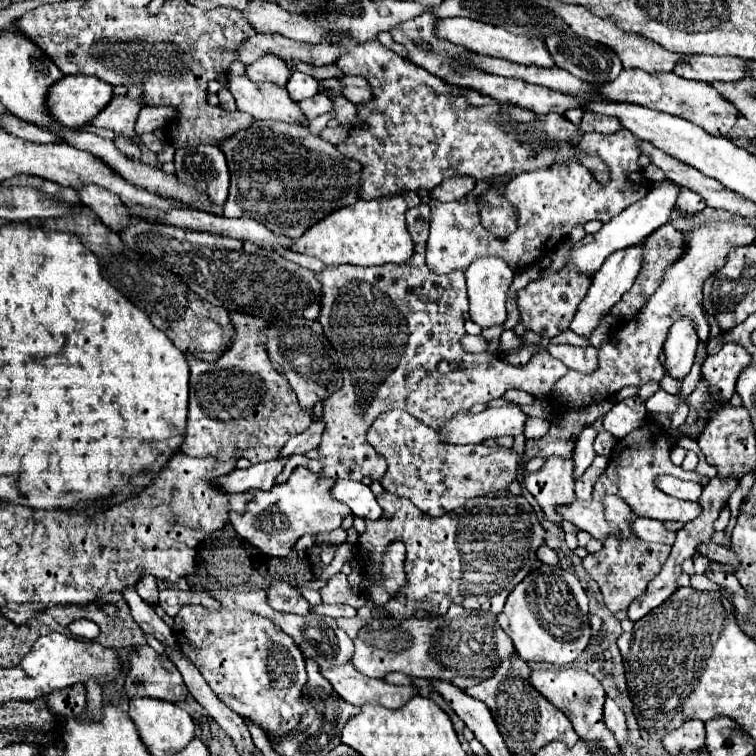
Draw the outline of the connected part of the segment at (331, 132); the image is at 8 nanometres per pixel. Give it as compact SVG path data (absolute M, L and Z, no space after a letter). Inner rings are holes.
M338 126L335 128L326 127L320 134L320 137L329 141L333 145L344 142L349 136L351 129L346 126Z

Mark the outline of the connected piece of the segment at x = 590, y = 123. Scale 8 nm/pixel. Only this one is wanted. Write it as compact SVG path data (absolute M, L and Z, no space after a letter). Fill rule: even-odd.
M586 111L584 113L584 119L580 123L582 133L616 133L620 127L622 125L620 125L618 117L608 117L608 115L592 113L592 111Z

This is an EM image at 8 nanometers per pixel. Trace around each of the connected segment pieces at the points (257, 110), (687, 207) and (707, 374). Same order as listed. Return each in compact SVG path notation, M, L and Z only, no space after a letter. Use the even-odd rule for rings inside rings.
M228 75L228 85L236 99L236 107L250 113L254 119L286 123L298 123L304 119L300 107L290 99L284 87L272 83L254 83L246 75Z
M682 189L680 197L676 201L676 209L682 213L696 213L700 209L704 209L706 203L702 201L702 197L698 193L692 193L690 189Z
M724 343L720 353L706 357L702 365L702 379L710 385L712 399L716 399L716 403L730 401L742 369L746 369L750 361L752 355L736 343Z

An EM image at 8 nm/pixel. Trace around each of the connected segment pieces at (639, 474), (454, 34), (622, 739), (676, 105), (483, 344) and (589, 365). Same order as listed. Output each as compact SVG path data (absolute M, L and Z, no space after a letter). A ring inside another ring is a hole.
M646 421L642 427L628 433L624 439L616 443L608 461L608 469L604 471L604 475L600 475L600 479L594 485L594 499L614 493L620 499L624 499L636 515L642 515L642 517L650 517L658 521L682 521L682 523L696 519L700 515L698 501L680 501L656 489L656 483L654 483L656 475L680 473L680 467L676 467L670 461L670 451L672 447L668 441L668 433L654 421Z
M440 19L438 21L438 29L436 35L442 39L448 39L456 45L464 45L474 53L480 55L488 55L488 57L500 57L512 63L520 63L520 65L540 65L540 67L554 67L552 55L548 53L544 41L540 39L530 39L524 35L514 35L508 33L504 27L496 27L496 25L488 25L488 23L480 23L474 19Z
M606 697L606 703L604 703L604 721L606 721L606 727L614 733L616 741L622 745L626 743L626 737L628 737L628 727L626 727L626 715L624 711L616 705L614 699Z
M622 69L622 73L604 85L592 85L600 97L608 97L610 101L618 103L634 103L642 107L650 107L662 113L670 113L676 117L682 117L686 121L692 121L694 125L700 125L708 135L722 137L726 135L738 117L738 109L726 101L710 83L702 81L688 81L682 77L676 77L676 73L648 73L644 69Z
M466 335L462 337L462 347L466 351L472 351L472 353L478 353L478 351L486 351L488 349L488 341L482 337L482 335Z
M548 343L548 353L556 359L560 359L566 367L582 371L582 373L590 373L596 369L596 347L574 347L574 345L554 345Z

